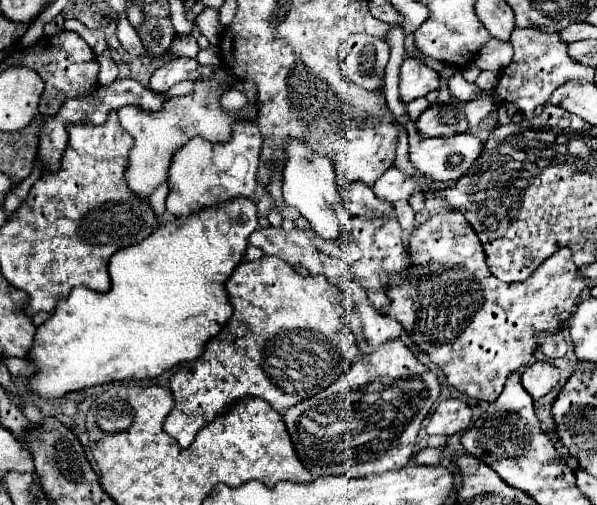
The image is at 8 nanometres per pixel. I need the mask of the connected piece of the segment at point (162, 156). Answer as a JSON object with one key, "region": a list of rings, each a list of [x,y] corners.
{"region":[[[218,66],[214,70],[214,76],[208,76],[206,80],[196,80],[194,90],[186,96],[170,98],[158,112],[146,112],[142,108],[120,108],[118,118],[122,128],[134,138],[134,148],[130,150],[130,162],[126,170],[126,182],[130,184],[130,190],[136,192],[142,200],[146,200],[166,178],[168,168],[174,152],[182,148],[188,140],[194,136],[202,136],[210,142],[226,142],[232,136],[232,126],[246,118],[246,108],[240,108],[236,114],[224,112],[220,98],[226,92],[224,88],[230,86],[236,80],[236,76],[226,68]]]}

